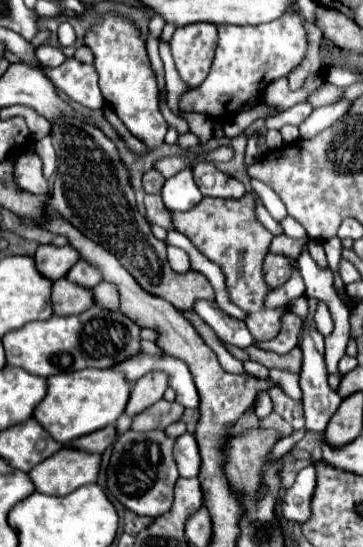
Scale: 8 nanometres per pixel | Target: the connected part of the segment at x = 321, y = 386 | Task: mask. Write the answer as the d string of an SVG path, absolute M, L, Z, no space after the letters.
M303 294L303 296L297 296L295 300L291 300L289 310L303 320L303 334L301 334L301 344L299 344L299 348L303 350L303 368L301 368L301 376L299 376L299 386L303 390L303 406L305 406L307 428L323 432L325 426L327 426L327 422L329 422L329 418L339 408L341 398L327 384L327 372L325 372L325 362L323 362L323 336L321 336L321 332L315 326L307 324L307 318L309 318L307 296Z

